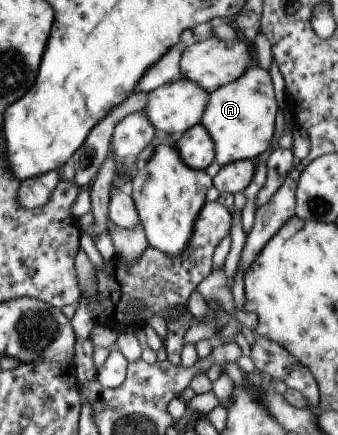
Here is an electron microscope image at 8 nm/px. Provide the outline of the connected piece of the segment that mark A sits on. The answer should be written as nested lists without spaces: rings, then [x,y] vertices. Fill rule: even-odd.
[[[256,62],[236,81],[210,92],[200,124],[214,141],[214,159],[218,165],[223,167],[240,160],[254,161],[262,155],[271,146],[278,109],[281,108],[276,101],[271,75]]]

